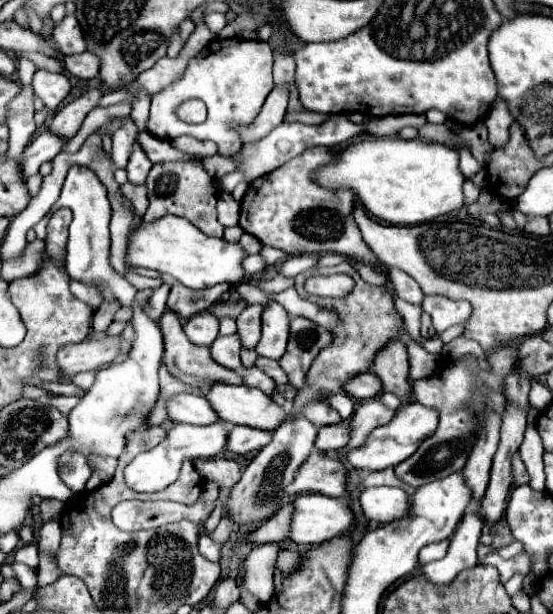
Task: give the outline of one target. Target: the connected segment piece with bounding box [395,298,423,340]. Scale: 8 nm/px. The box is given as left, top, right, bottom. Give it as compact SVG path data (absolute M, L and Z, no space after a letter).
M395 298L395 308L397 308L397 312L403 316L403 320L405 320L405 326L407 326L407 332L415 338L415 340L419 340L421 336L419 336L419 318L421 318L421 306L415 306L415 304L409 304L409 302L399 302L399 298Z

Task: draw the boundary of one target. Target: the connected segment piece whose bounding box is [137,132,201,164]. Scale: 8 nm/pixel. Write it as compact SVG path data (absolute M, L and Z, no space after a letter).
M141 132L137 136L137 142L143 146L147 158L153 164L157 164L157 162L171 162L171 160L201 160L201 158L195 158L195 156L187 156L181 150L175 150L169 144L169 140L159 140L159 138L151 136L149 132Z

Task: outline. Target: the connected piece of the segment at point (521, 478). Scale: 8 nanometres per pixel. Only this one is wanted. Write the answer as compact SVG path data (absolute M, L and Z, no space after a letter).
M515 452L515 456L513 456L513 486L521 486L527 482L529 482L529 474L525 470L525 464L519 456L519 452Z

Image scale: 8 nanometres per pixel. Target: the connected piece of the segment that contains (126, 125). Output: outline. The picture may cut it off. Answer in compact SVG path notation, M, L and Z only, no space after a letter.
M111 118L111 122L121 122L121 126L111 134L113 140L113 150L111 150L111 160L117 168L125 168L131 156L131 148L137 136L137 126L135 122L127 118Z

